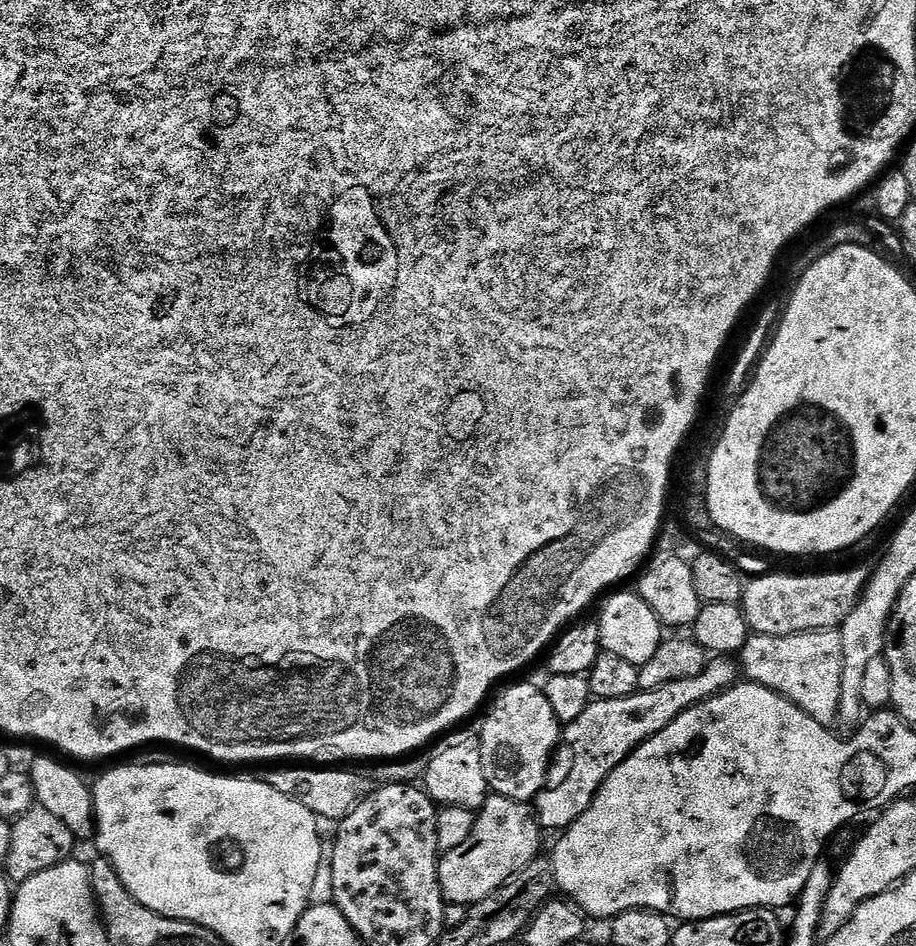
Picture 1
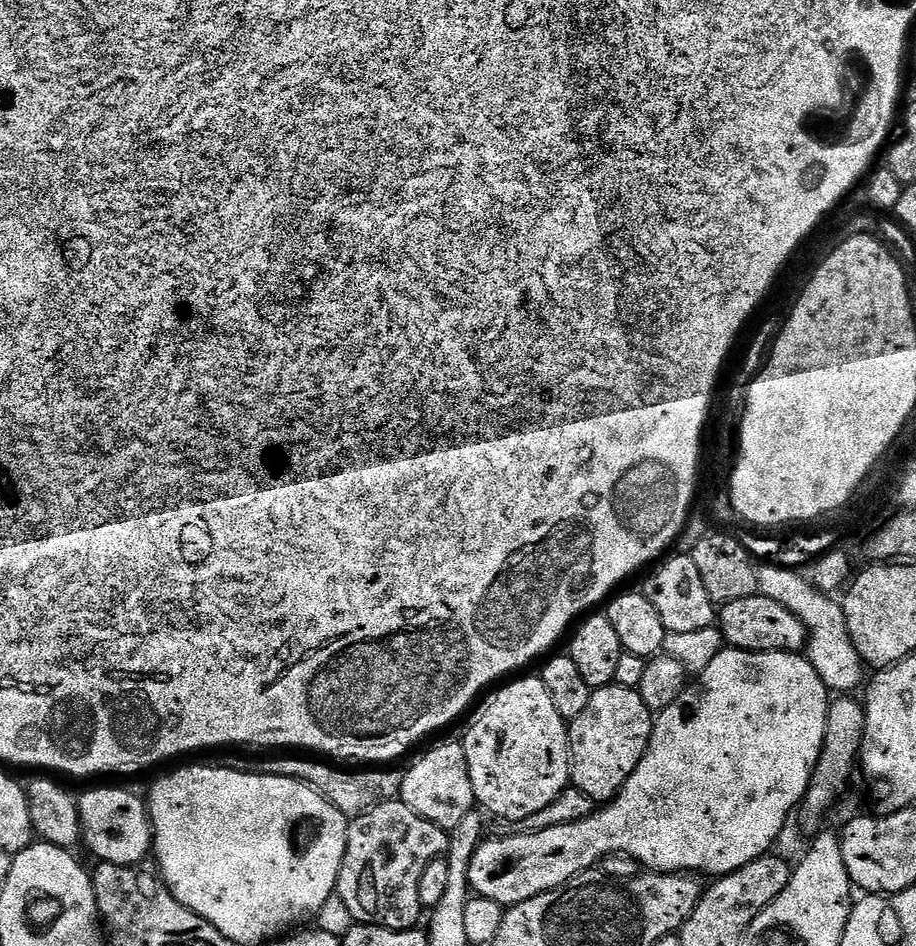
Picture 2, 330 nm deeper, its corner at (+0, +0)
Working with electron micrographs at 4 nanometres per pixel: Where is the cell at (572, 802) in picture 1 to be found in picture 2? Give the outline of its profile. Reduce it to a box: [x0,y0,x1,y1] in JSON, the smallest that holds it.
[568,682,654,806]

